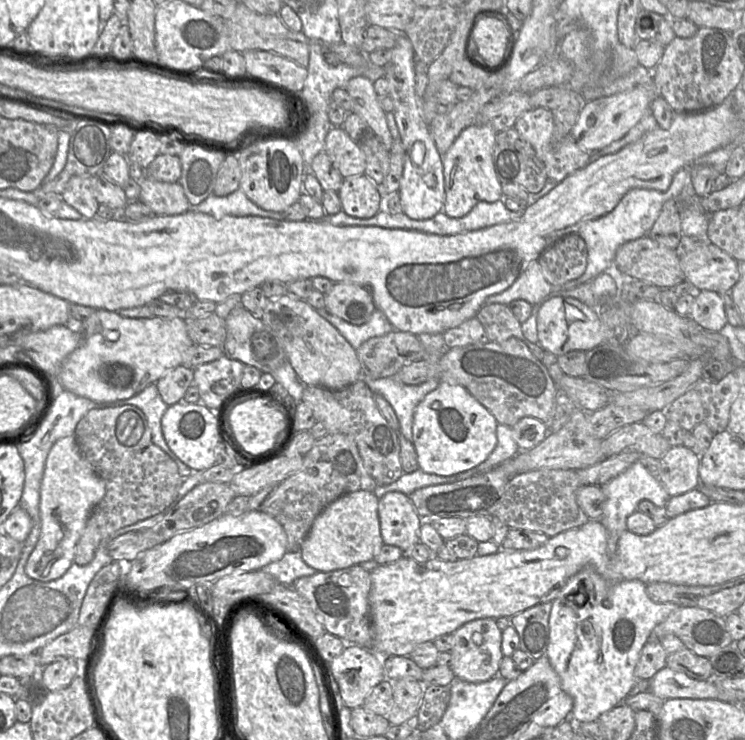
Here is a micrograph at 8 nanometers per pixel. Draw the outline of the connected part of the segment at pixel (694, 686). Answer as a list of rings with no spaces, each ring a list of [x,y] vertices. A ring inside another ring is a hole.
[[[668,667],[658,671],[649,680],[649,690],[661,700],[718,699],[719,690],[713,681],[700,681]]]

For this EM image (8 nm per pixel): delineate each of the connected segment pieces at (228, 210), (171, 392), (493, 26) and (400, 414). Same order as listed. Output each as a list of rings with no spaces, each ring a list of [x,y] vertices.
[[[238,188],[227,196],[209,195],[205,200],[192,208],[195,211],[209,214],[216,219],[224,216],[259,216],[275,220],[286,220],[283,212],[267,211],[253,203]]]
[[[180,365],[166,372],[157,382],[156,386],[163,401],[174,405],[182,400],[186,390],[191,386],[194,371],[185,365]]]
[[[487,15],[477,22],[473,38],[479,55],[489,64],[498,63],[510,45],[504,21],[493,15]]]
[[[396,377],[363,380],[373,394],[381,395],[393,408],[399,421],[404,438],[412,441],[413,416],[417,405],[425,396],[440,384],[438,379],[431,379],[419,385],[405,385]]]

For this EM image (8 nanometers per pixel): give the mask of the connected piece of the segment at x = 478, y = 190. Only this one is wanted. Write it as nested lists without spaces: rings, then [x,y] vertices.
[[[472,124],[464,128],[449,147],[443,158],[445,202],[443,212],[452,218],[461,218],[479,202],[503,200],[502,184],[493,162],[496,132],[485,124]]]

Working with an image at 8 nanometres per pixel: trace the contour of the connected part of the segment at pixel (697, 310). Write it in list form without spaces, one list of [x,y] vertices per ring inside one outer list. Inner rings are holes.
[[[698,290],[687,315],[702,328],[718,332],[727,324],[724,299],[710,290]]]

